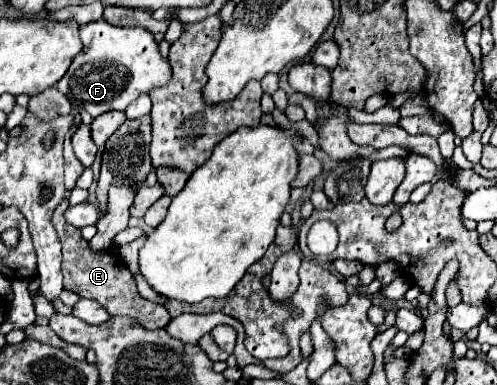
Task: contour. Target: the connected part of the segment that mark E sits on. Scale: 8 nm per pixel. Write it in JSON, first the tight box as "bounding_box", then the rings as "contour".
{"bounding_box":[54,200,170,330],"contour":[[[64,200],[56,212],[54,212],[54,228],[62,240],[62,270],[64,270],[64,288],[76,292],[80,298],[96,300],[100,302],[110,316],[130,316],[134,320],[140,322],[140,326],[146,326],[146,330],[158,330],[158,328],[166,328],[166,324],[170,322],[170,314],[164,306],[158,306],[150,300],[144,300],[138,292],[136,292],[136,280],[132,276],[132,272],[128,270],[128,266],[124,264],[124,260],[112,252],[112,250],[102,250],[102,252],[92,252],[90,242],[82,238],[80,228],[68,224],[64,220],[64,210],[68,208],[68,200]]]}

